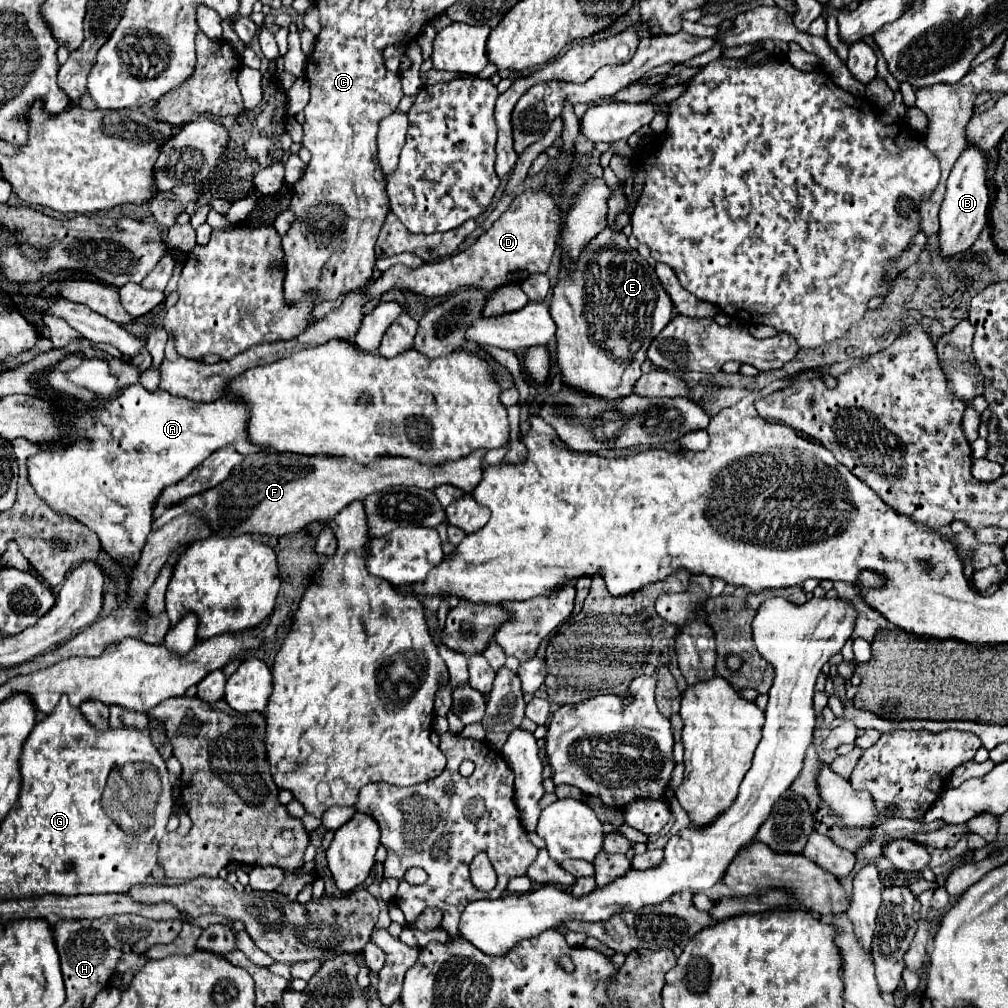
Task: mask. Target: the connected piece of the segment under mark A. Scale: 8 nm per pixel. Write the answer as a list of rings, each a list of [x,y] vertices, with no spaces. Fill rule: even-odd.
[[[68,355],[62,359],[52,371],[46,371],[38,379],[38,385],[46,385],[52,391],[78,399],[80,407],[66,409],[66,425],[70,431],[70,443],[58,445],[58,447],[42,447],[38,455],[28,459],[28,475],[30,483],[36,489],[36,493],[54,509],[66,511],[86,527],[90,527],[102,541],[102,549],[114,559],[116,563],[124,565],[136,565],[142,553],[142,547],[146,545],[146,537],[152,531],[152,509],[158,501],[160,493],[178,481],[182,481],[198,463],[202,463],[210,453],[216,449],[222,449],[226,445],[232,445],[238,449],[238,453],[260,453],[264,451],[260,445],[254,445],[248,439],[246,423],[250,419],[250,407],[242,399],[218,399],[210,403],[196,403],[190,399],[178,399],[166,391],[150,393],[140,383],[130,385],[124,395],[116,395],[110,401],[100,401],[92,391],[88,391],[84,385],[72,383],[68,379],[68,373],[80,367],[84,357]]]

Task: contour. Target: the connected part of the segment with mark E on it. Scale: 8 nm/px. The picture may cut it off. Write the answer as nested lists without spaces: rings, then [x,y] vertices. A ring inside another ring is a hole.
[[[606,227],[586,251],[582,251],[574,273],[566,269],[566,263],[560,265],[560,283],[554,287],[550,313],[558,327],[558,371],[562,385],[598,399],[618,401],[632,395],[632,389],[642,375],[640,365],[644,361],[644,345],[670,323],[672,301],[648,261],[628,245],[628,237],[622,231]]]

